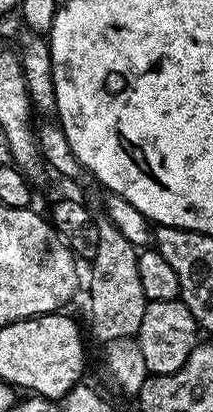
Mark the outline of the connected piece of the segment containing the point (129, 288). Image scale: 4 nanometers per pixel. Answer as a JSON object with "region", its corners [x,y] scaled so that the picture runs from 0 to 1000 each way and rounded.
{"region":[[[498,519],[451,522],[455,617],[418,636],[427,650],[427,806],[465,830],[502,835],[535,823],[648,818],[662,772],[681,772],[681,704],[662,704],[662,675],[643,658],[653,612],[568,568]]]}

